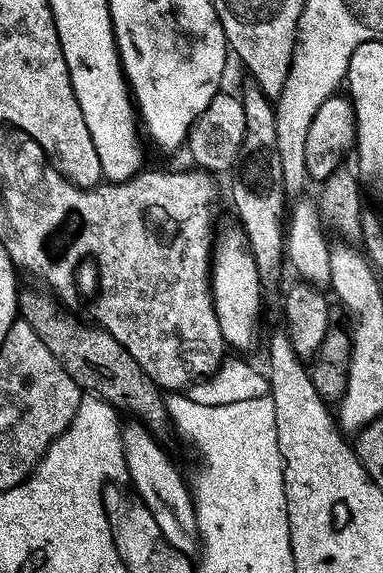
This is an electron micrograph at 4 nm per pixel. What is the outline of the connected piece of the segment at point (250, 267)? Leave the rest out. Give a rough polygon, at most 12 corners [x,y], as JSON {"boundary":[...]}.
{"boundary":[[220,227],[211,301],[228,349],[247,348],[264,285],[243,229]]}

